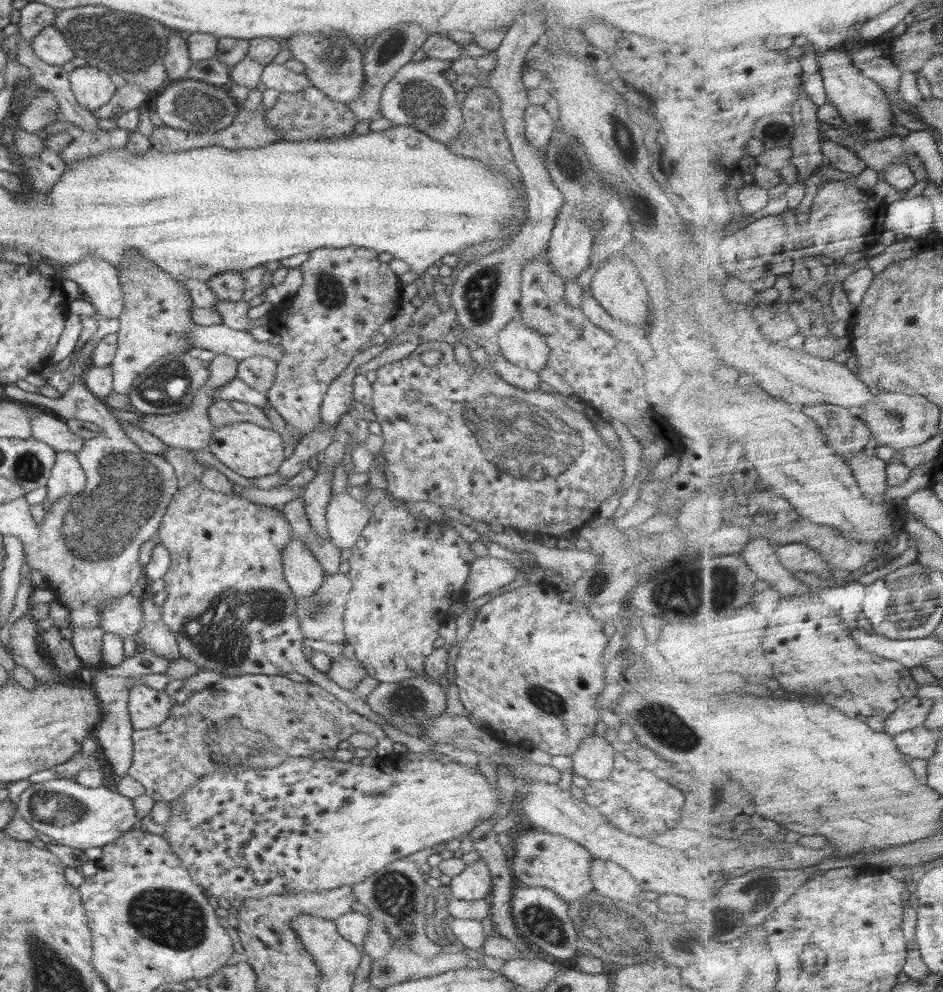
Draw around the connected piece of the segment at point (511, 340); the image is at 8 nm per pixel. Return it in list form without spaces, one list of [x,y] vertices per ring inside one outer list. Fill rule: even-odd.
[[[519,316],[512,320],[506,328],[497,332],[496,342],[500,345],[501,349],[499,352],[502,353],[502,356],[504,356],[508,362],[520,368],[538,373],[547,366],[550,347],[546,344],[544,337],[541,337],[541,334],[537,330],[528,328],[526,324],[522,324],[522,320],[520,320]]]

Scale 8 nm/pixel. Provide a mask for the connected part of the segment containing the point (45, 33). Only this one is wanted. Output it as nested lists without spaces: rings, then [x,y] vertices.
[[[53,25],[34,35],[30,43],[36,56],[48,64],[63,65],[75,57],[64,35]]]

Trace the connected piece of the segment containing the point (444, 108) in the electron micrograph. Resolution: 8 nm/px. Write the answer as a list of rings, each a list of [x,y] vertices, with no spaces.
[[[430,58],[421,61],[410,61],[405,64],[392,77],[392,80],[386,83],[382,100],[380,100],[380,116],[386,117],[395,125],[415,126],[424,134],[427,134],[432,140],[446,144],[455,136],[459,135],[460,125],[463,123],[462,104],[456,99],[454,87],[447,81],[445,72],[451,68],[452,61]]]

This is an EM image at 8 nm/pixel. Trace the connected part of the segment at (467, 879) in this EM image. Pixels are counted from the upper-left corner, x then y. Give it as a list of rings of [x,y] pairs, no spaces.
[[[482,860],[467,864],[460,874],[451,877],[449,886],[453,896],[460,900],[487,899],[493,890],[489,868]]]

